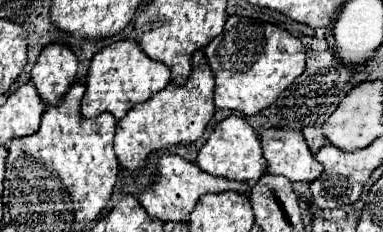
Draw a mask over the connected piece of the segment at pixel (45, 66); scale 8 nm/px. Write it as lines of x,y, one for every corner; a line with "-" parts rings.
51,42
47,44
31,72
31,82
35,84
39,96
45,104
57,104
57,100
69,90
77,74
77,56
67,44

